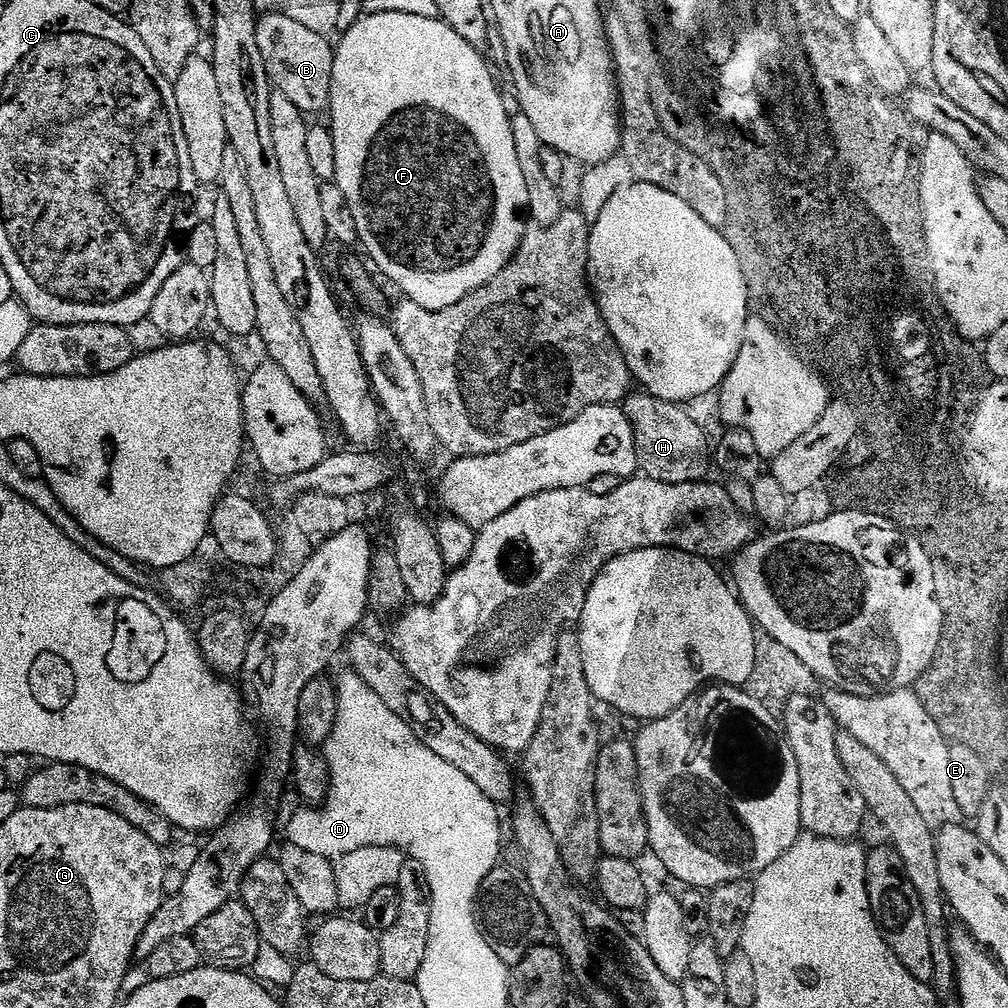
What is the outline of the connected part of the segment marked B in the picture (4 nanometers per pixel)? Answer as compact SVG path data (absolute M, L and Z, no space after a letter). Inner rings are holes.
M273 12L257 19L256 37L269 85L275 91L277 88L283 99L298 106L301 114L320 112L323 108L325 111L332 98L332 71L336 61L333 41L328 36L319 36L314 30L306 30L302 22L286 18L286 14Z

